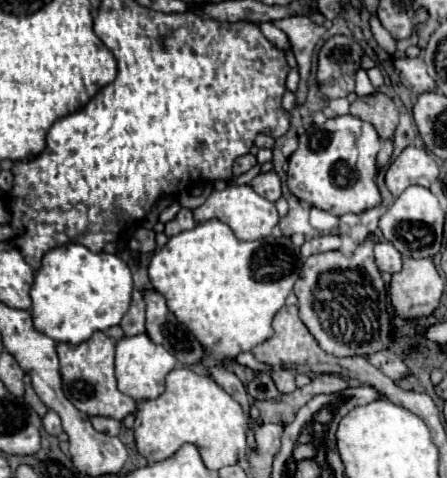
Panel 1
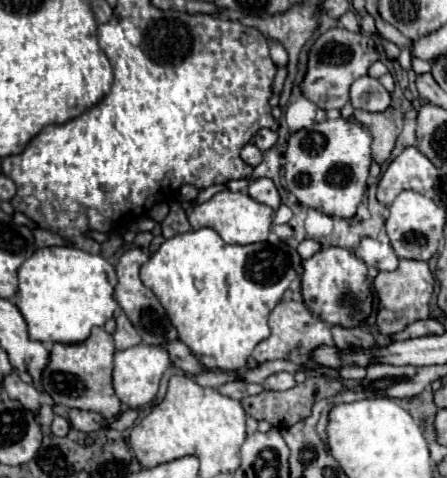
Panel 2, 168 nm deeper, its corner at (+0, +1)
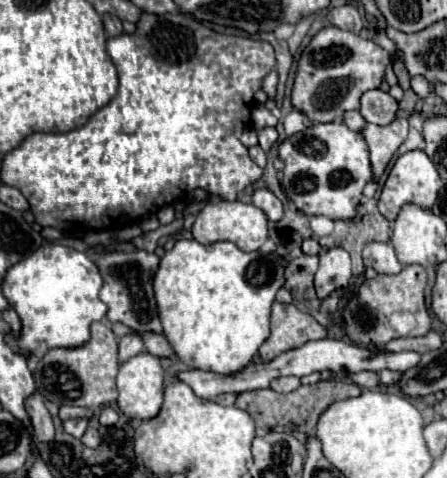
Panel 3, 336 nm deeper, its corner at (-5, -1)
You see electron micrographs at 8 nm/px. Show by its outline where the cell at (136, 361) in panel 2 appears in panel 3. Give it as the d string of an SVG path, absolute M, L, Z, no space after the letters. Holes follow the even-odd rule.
M137 354L121 364L117 374L117 406L127 418L149 420L163 404L165 372L157 356Z

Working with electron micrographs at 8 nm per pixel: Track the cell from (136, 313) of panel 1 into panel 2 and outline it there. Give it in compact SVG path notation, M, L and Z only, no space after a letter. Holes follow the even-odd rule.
M118 308L114 312L114 318L116 318L116 332L114 332L114 342L116 342L116 350L124 350L124 348L130 348L130 346L136 346L140 342L140 336L136 332L136 328L130 324L126 312L122 312L122 308Z

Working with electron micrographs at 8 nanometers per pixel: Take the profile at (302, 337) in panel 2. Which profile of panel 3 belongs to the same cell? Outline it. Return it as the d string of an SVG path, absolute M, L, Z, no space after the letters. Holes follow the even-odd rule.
M275 302L271 308L271 336L261 344L259 356L271 362L279 354L299 348L309 340L325 338L325 328L309 314L301 312L295 304Z

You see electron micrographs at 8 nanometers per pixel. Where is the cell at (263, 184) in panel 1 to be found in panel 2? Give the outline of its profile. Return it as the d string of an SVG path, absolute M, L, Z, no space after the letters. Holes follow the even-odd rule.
M258 178L258 180L252 180L250 182L250 188L248 188L250 196L262 204L268 204L272 206L274 210L278 210L280 206L280 194L274 186L274 182L270 178Z

